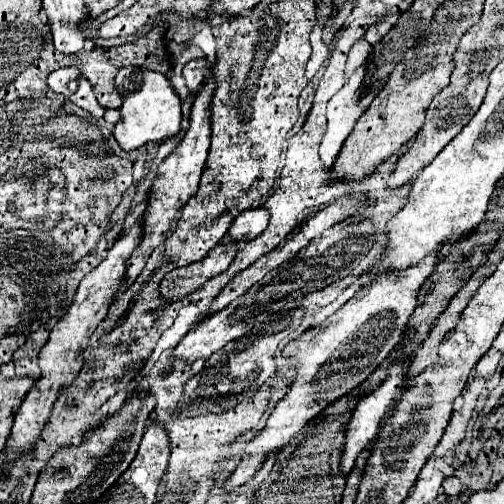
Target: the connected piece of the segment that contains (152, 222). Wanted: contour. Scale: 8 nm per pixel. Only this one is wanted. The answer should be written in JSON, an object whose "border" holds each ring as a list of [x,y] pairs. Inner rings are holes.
{"border":[[[208,74],[208,82],[204,84],[204,88],[198,92],[192,112],[190,112],[190,128],[186,130],[186,136],[182,138],[182,142],[178,144],[178,148],[160,164],[158,168],[158,176],[154,178],[152,190],[150,190],[150,198],[148,198],[148,208],[144,212],[144,236],[148,234],[156,234],[158,240],[164,240],[176,226],[180,214],[182,214],[182,206],[188,202],[188,198],[198,190],[198,182],[200,182],[200,174],[206,162],[206,154],[210,148],[210,96],[214,92],[214,84],[210,80]]]}

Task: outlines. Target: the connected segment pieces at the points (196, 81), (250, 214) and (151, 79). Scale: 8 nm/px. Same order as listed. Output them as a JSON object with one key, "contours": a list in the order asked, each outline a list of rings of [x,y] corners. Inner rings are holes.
{"contours":[[[[196,58],[196,60],[190,60],[184,70],[182,70],[182,76],[186,80],[186,86],[190,92],[198,92],[200,86],[204,84],[204,78],[206,78],[206,70],[210,68],[210,62],[208,58]]],[[[252,208],[234,218],[234,222],[228,228],[228,236],[238,236],[238,242],[244,244],[262,234],[266,226],[268,226],[268,212],[262,208]]],[[[128,66],[118,72],[116,90],[124,102],[120,106],[120,120],[116,122],[112,134],[122,146],[122,150],[132,152],[148,142],[162,142],[178,134],[180,120],[182,120],[180,98],[164,74],[158,74],[146,68]]]]}

